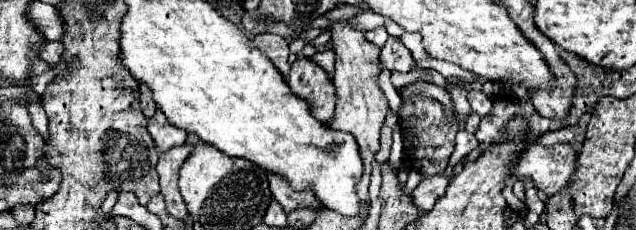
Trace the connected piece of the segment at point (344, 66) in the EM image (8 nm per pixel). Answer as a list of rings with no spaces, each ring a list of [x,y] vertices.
[[[348,19],[342,21],[332,21],[330,27],[330,45],[336,53],[336,69],[334,69],[334,87],[336,87],[336,97],[338,97],[338,105],[336,105],[336,113],[334,119],[330,121],[330,129],[338,129],[338,131],[348,131],[356,137],[358,145],[360,145],[360,153],[364,159],[364,167],[366,173],[362,175],[360,183],[358,183],[358,195],[360,201],[364,205],[368,205],[368,183],[370,183],[370,163],[374,161],[374,153],[380,149],[378,139],[380,139],[380,127],[384,123],[386,117],[386,109],[388,109],[388,101],[384,97],[384,93],[378,87],[378,75],[380,75],[380,49],[376,45],[370,45],[370,41],[366,41],[366,33],[352,27]]]

